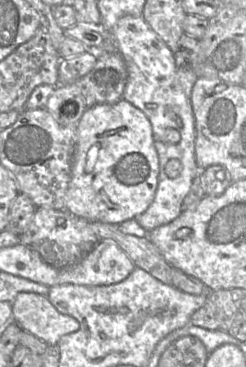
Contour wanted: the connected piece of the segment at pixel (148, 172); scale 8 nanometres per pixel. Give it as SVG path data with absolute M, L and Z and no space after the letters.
M122 99L114 104L88 107L77 124L77 144L65 208L72 215L108 224L121 224L144 213L154 200L159 180L159 157L152 125L133 104Z

